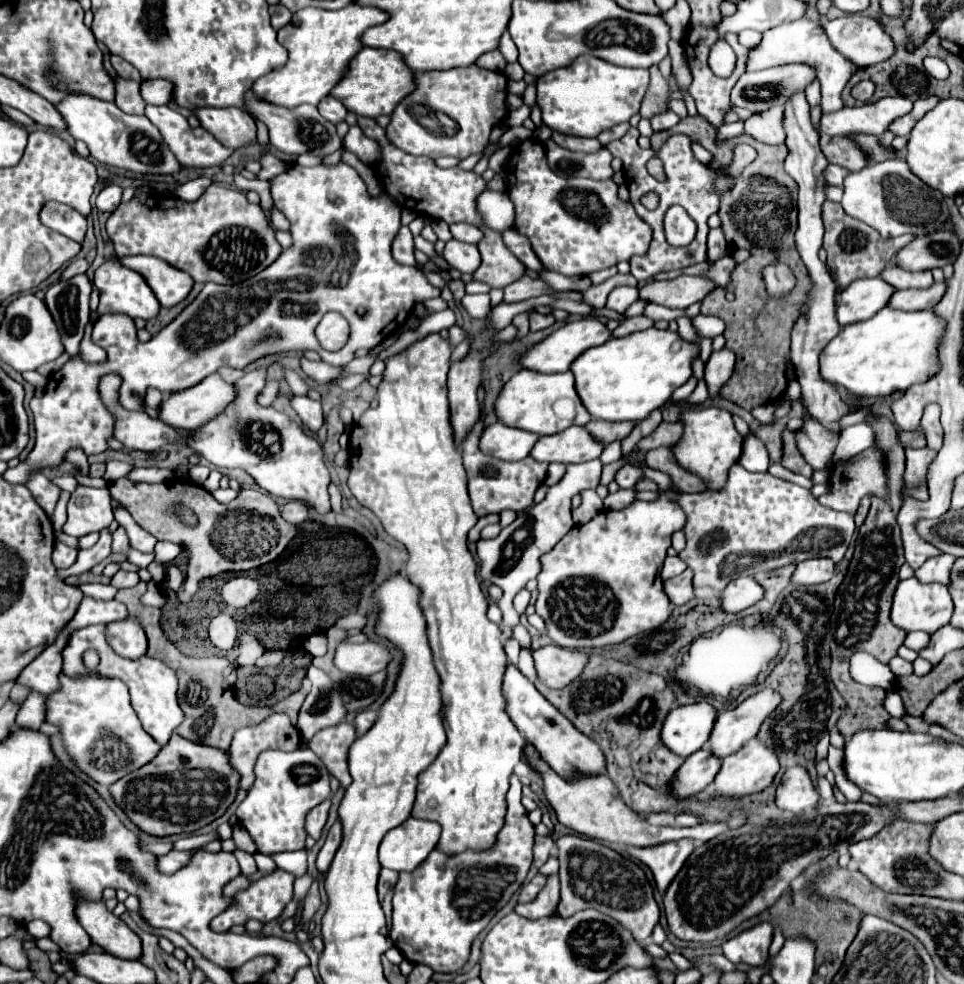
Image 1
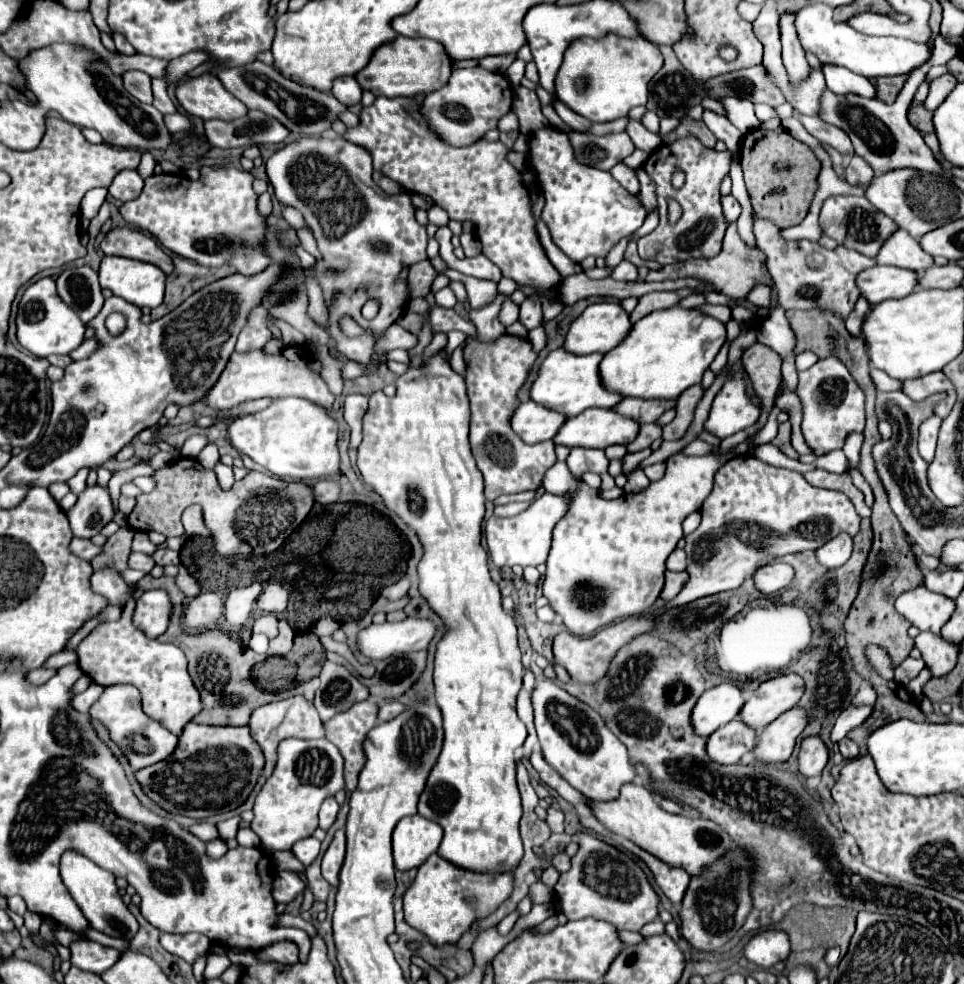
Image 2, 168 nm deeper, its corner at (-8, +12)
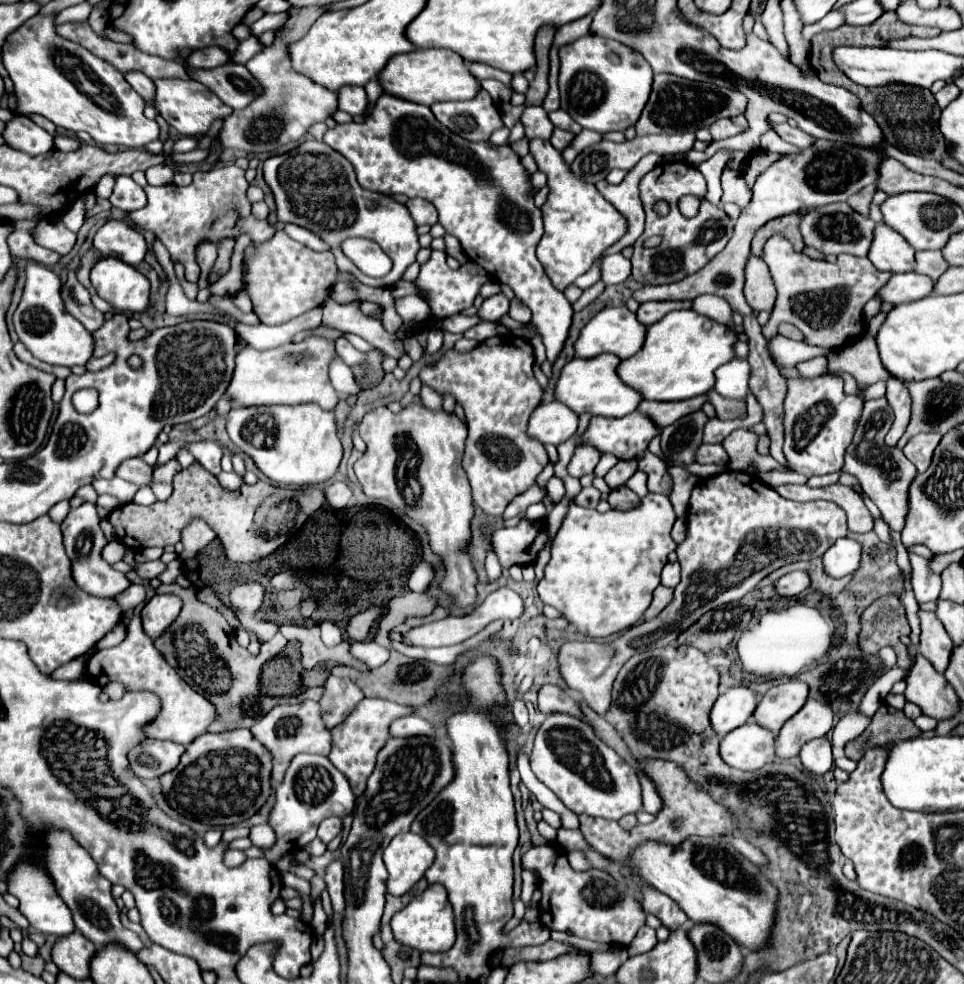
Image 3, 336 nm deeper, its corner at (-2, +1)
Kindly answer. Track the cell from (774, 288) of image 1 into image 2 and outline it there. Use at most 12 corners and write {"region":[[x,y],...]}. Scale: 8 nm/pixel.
{"region":[[754,216],[758,248],[784,310],[832,308],[846,318],[858,272],[850,248],[782,240]]}

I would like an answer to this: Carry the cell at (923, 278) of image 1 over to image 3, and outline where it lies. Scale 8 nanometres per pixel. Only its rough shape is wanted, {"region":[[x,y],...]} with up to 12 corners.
{"region":[[884,223],[868,259],[878,271],[914,271],[914,249]]}

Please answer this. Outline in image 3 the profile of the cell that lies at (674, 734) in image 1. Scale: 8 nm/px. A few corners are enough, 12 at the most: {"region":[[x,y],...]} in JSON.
{"region":[[732,687],[712,707],[712,727],[726,735],[758,705],[750,687]]}

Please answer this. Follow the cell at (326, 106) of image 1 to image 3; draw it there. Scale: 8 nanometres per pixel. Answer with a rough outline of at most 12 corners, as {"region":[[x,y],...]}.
{"region":[[342,87],[338,109],[350,115],[366,111],[364,87]]}

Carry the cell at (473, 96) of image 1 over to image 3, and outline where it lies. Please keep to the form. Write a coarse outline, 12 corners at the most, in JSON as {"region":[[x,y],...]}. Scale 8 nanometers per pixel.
{"region":[[486,91],[470,101],[432,103],[450,131],[488,141],[502,127]]}

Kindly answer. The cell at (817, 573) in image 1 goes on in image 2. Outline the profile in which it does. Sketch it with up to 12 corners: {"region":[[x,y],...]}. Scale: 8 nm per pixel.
{"region":[[840,534],[816,550],[830,570],[852,554],[852,538]]}

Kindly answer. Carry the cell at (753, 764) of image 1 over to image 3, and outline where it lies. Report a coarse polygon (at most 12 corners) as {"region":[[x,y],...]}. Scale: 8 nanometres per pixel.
{"region":[[818,699],[780,729],[776,757],[798,755],[832,729],[834,709]]}

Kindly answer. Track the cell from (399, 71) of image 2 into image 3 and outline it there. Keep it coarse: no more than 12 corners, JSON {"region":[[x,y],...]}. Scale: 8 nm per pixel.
{"region":[[450,49],[394,55],[384,91],[414,103],[466,101],[480,81]]}

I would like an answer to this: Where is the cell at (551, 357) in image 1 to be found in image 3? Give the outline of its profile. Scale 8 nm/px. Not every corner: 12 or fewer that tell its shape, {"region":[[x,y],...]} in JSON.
{"region":[[626,305],[602,309],[580,333],[576,357],[628,359],[648,327]]}

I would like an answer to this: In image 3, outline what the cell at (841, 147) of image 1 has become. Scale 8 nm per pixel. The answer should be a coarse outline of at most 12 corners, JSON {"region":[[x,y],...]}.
{"region":[[772,123],[784,141],[796,147],[808,147],[812,137],[800,129],[792,129],[788,123]]}

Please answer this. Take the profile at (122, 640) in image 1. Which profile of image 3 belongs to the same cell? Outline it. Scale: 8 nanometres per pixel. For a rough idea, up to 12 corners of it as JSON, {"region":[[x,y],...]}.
{"region":[[154,595],[142,609],[144,631],[156,639],[178,617],[182,599]]}

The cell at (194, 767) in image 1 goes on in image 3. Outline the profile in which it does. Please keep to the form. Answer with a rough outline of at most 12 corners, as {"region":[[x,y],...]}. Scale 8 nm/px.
{"region":[[250,729],[206,733],[162,775],[170,807],[212,827],[272,793]]}

